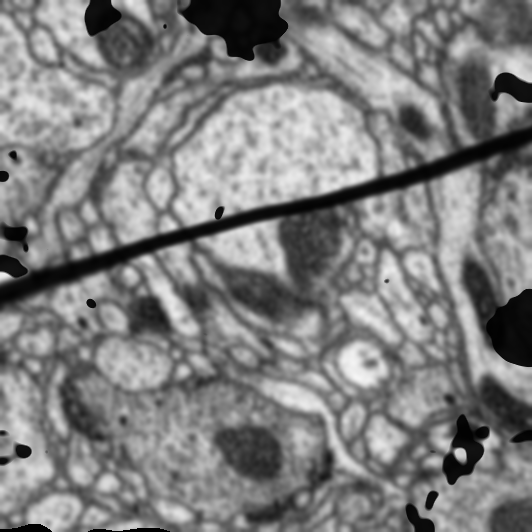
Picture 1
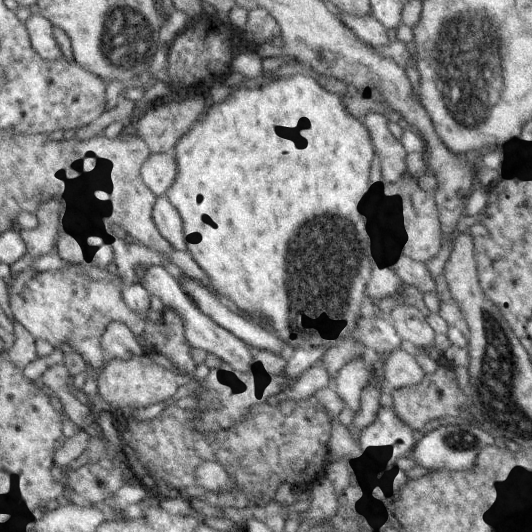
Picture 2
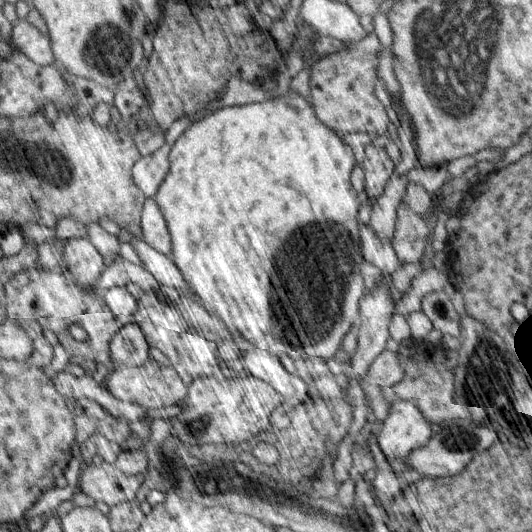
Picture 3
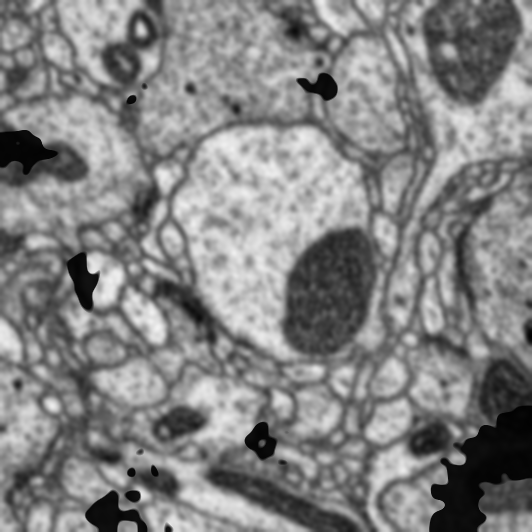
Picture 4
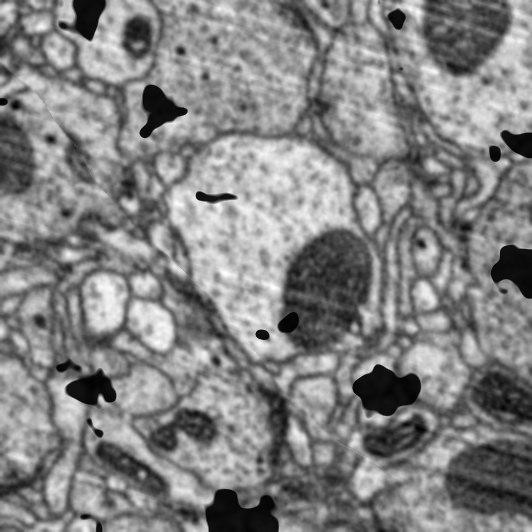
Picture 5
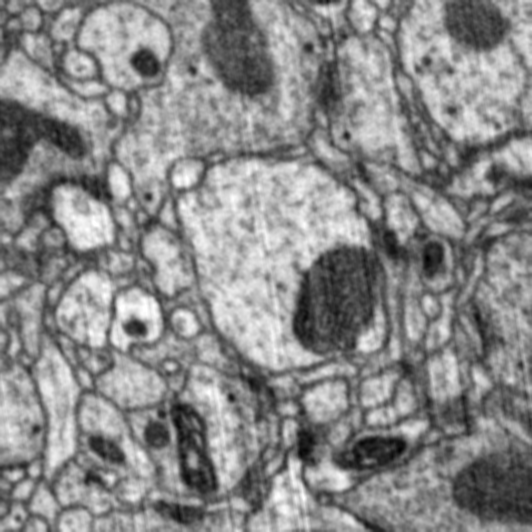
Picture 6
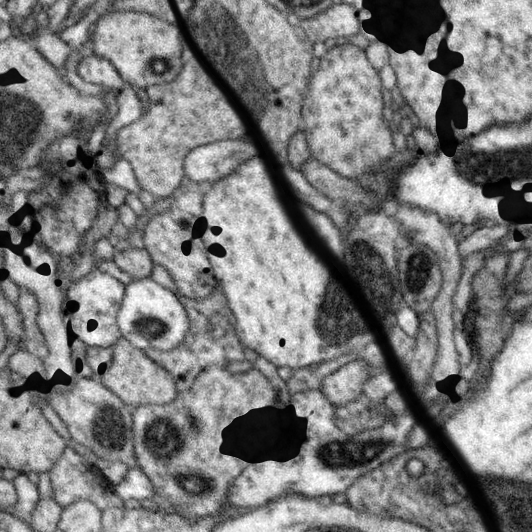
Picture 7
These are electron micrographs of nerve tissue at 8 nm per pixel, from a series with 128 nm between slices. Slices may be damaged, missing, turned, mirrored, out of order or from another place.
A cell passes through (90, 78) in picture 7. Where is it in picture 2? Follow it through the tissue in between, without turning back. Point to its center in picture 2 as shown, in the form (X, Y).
(40, 30)

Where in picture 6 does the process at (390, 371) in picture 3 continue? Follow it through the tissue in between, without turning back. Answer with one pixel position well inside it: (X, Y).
(376, 389)

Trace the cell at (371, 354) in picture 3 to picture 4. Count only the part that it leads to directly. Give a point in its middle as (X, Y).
(501, 45)

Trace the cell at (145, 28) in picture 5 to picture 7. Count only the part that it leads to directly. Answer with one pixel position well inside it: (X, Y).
(143, 49)

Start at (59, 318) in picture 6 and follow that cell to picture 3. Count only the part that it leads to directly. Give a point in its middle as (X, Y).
(85, 264)

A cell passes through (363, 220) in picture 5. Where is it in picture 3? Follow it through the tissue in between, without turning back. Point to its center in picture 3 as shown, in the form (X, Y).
(382, 254)

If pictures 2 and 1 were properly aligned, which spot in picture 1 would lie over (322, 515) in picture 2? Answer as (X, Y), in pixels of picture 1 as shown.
(321, 511)

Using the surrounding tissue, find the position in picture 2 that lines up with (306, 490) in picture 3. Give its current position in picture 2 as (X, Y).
(291, 488)

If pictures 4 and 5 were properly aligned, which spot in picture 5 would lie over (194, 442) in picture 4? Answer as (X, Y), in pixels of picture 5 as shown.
(202, 450)

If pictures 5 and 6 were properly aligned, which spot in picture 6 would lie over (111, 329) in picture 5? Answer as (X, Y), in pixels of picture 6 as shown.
(103, 321)

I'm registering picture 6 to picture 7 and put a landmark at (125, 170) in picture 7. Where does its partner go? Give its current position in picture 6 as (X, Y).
(117, 175)

